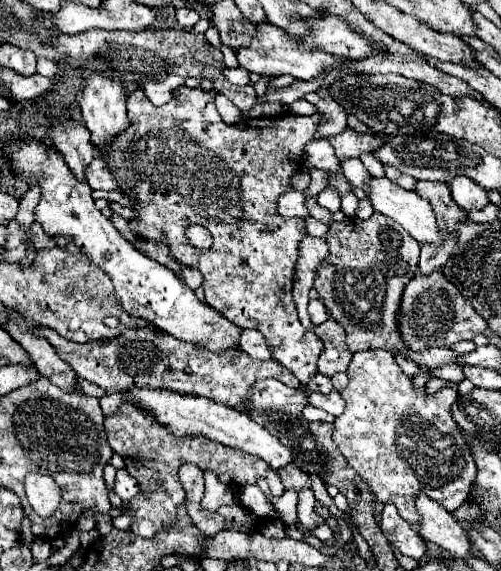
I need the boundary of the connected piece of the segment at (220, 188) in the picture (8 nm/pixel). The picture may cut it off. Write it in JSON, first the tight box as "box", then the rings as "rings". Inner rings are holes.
{"box":[103,87,345,417],"rings":[[[179,87],[173,91],[173,99],[169,103],[155,107],[139,89],[133,91],[127,97],[131,127],[113,141],[113,151],[109,155],[103,155],[103,159],[107,161],[119,183],[127,183],[129,187],[133,187],[133,191],[129,191],[129,195],[137,201],[137,217],[131,221],[133,231],[137,231],[143,239],[153,239],[157,243],[169,245],[173,257],[181,265],[189,265],[195,269],[201,267],[207,305],[211,305],[225,319],[241,329],[251,327],[261,331],[273,351],[273,357],[299,379],[299,389],[307,393],[307,405],[325,409],[327,413],[337,417],[343,413],[345,407],[338,391],[333,389],[328,395],[323,395],[307,389],[309,379],[317,373],[321,339],[317,339],[313,331],[307,331],[301,325],[291,297],[293,277],[301,255],[299,243],[307,237],[305,219],[287,219],[277,213],[277,199],[293,189],[291,179],[295,177],[297,167],[303,161],[303,147],[309,141],[319,139],[317,127],[321,125],[323,115],[317,113],[311,117],[301,117],[293,113],[281,113],[273,117],[259,117],[253,121],[227,125],[215,107],[216,95],[217,91],[203,91],[201,87]],[[191,225],[201,225],[211,233],[213,245],[205,253],[199,253],[199,249],[189,245],[185,231]]]}

